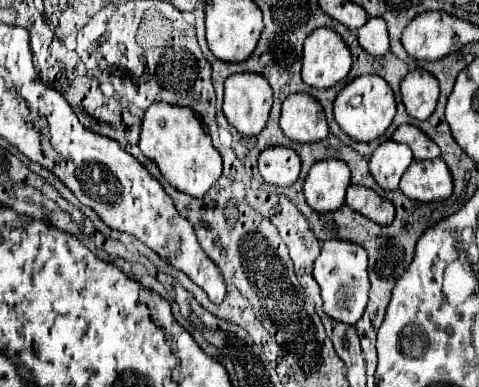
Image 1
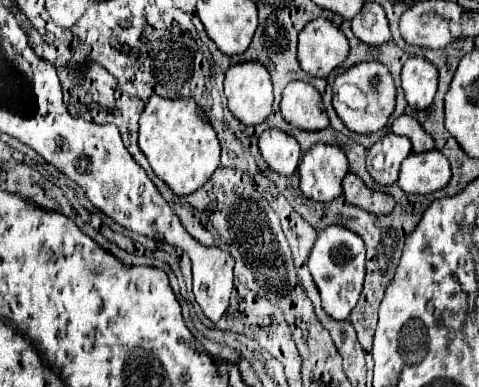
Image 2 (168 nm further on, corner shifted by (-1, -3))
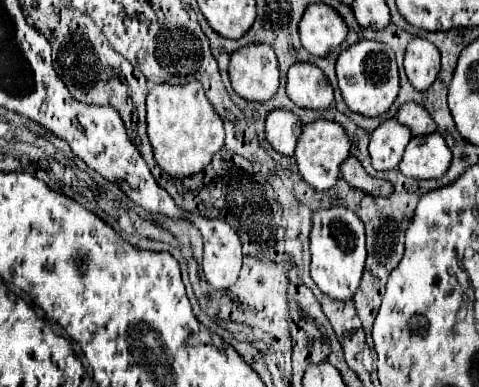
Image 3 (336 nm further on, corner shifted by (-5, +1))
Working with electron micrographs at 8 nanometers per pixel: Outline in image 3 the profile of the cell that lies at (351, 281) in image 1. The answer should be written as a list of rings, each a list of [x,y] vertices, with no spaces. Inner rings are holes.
[[[334,206],[328,210],[318,210],[312,218],[310,230],[310,252],[312,252],[312,280],[318,288],[332,296],[334,300],[352,298],[358,290],[362,268],[366,260],[364,248],[364,224],[360,218],[342,206]]]

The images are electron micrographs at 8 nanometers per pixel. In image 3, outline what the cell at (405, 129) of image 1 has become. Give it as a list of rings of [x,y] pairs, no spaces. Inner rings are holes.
[[[416,102],[402,104],[396,114],[396,120],[408,126],[414,136],[426,136],[426,134],[436,132],[436,122],[432,122],[432,116],[424,110],[424,106]]]

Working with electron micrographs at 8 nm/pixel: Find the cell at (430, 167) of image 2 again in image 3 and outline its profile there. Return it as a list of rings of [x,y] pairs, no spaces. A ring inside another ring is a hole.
[[[440,132],[428,136],[412,136],[400,160],[400,172],[412,178],[440,178],[452,162]]]

